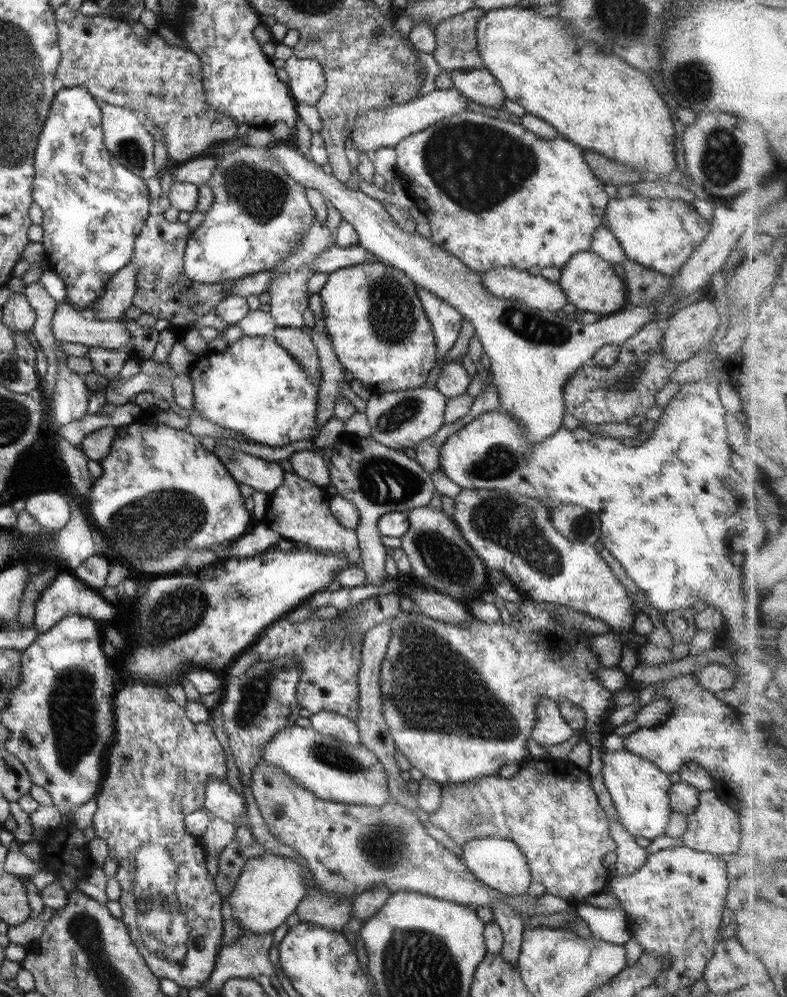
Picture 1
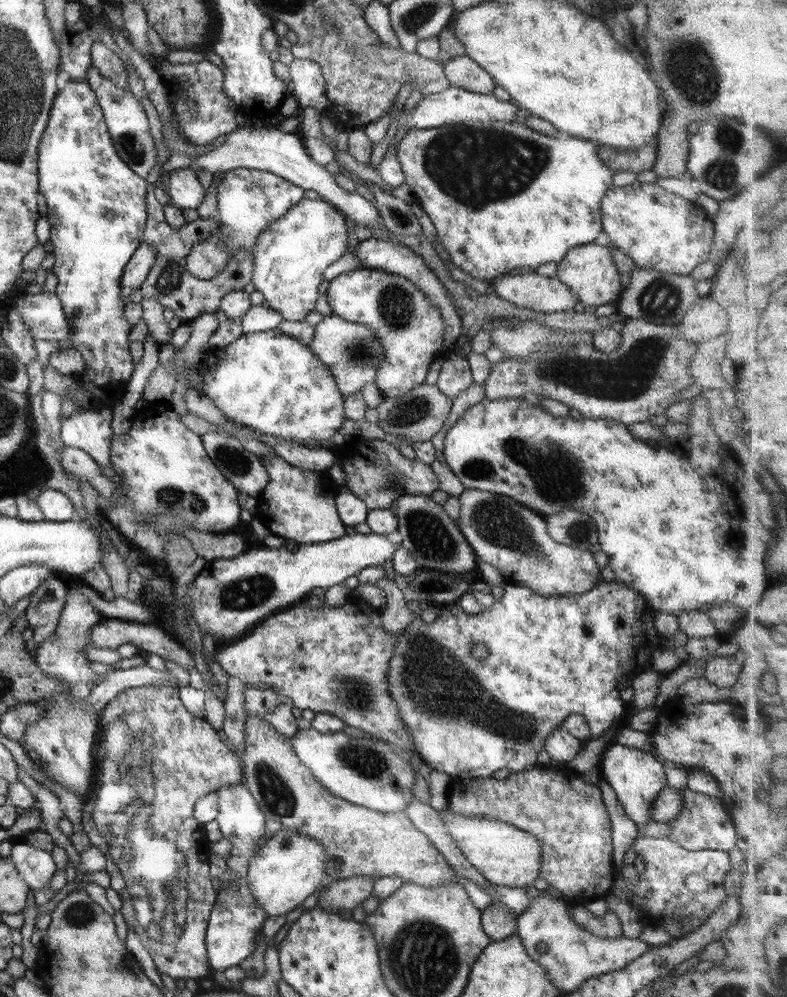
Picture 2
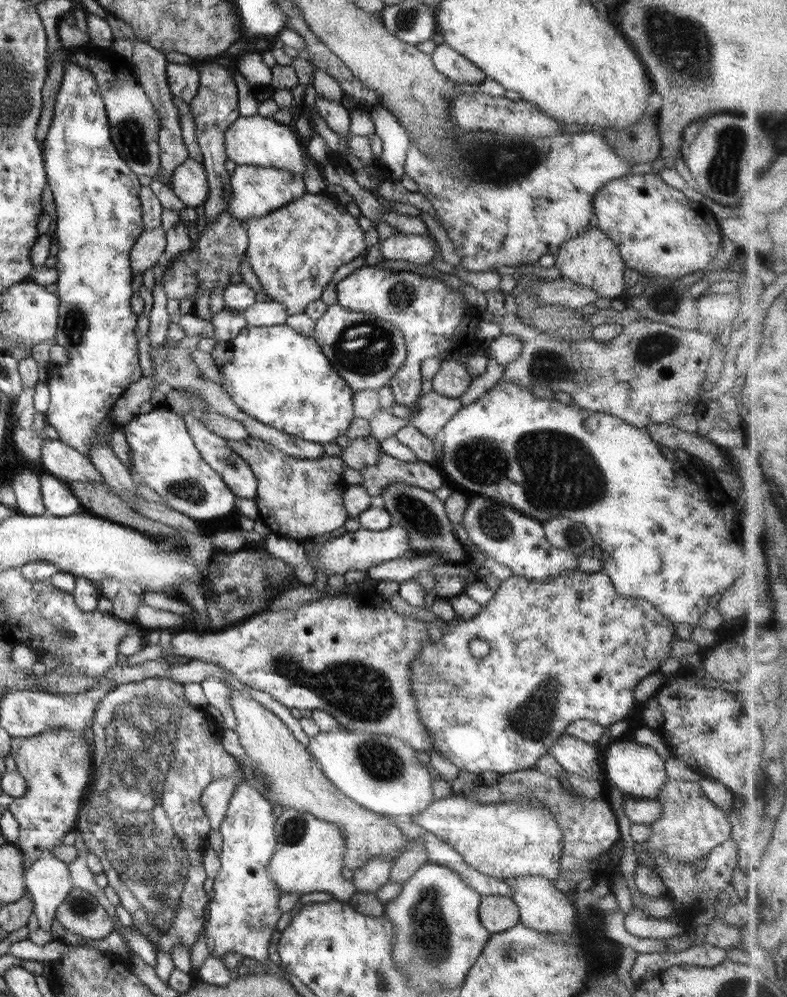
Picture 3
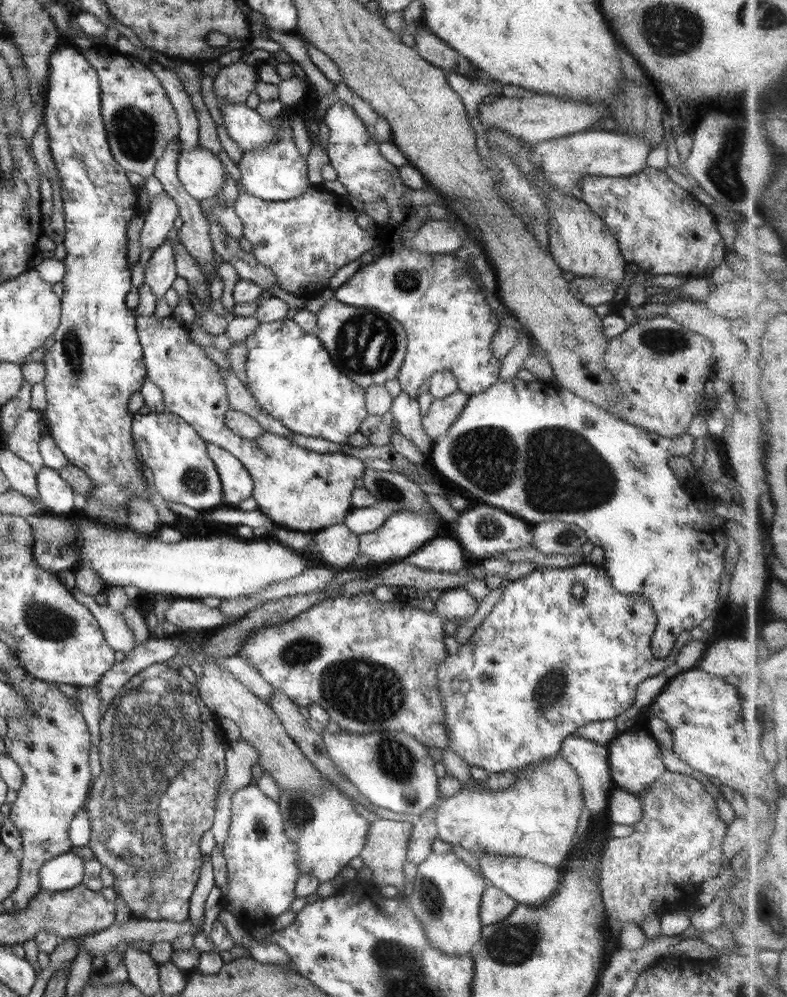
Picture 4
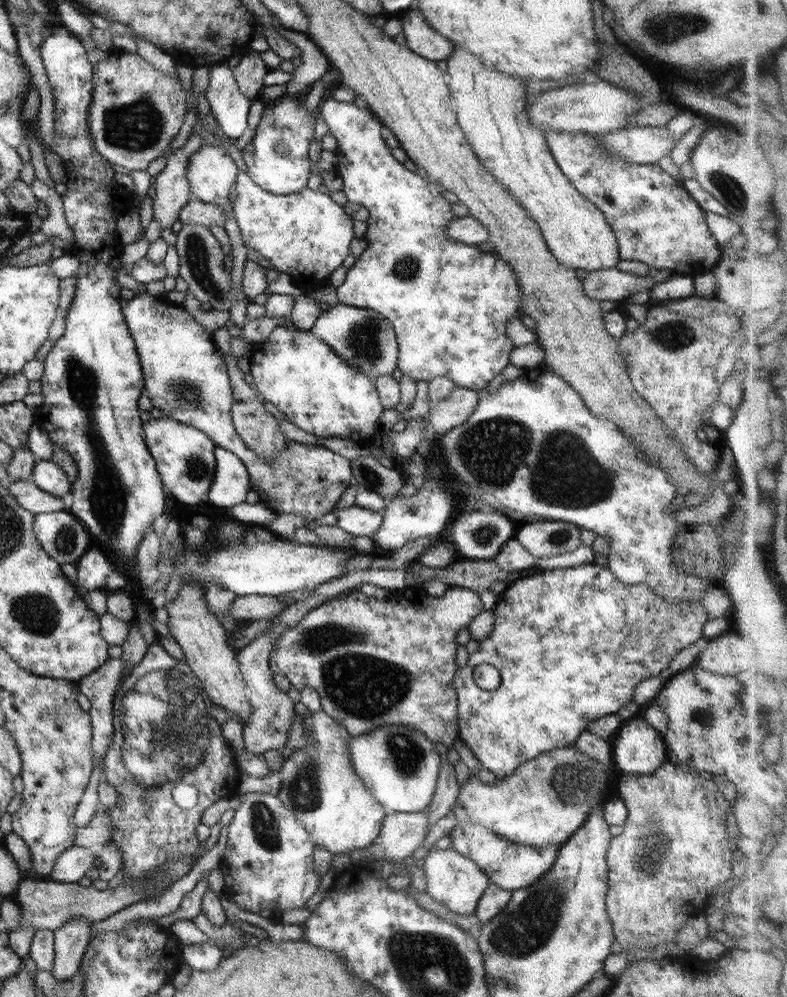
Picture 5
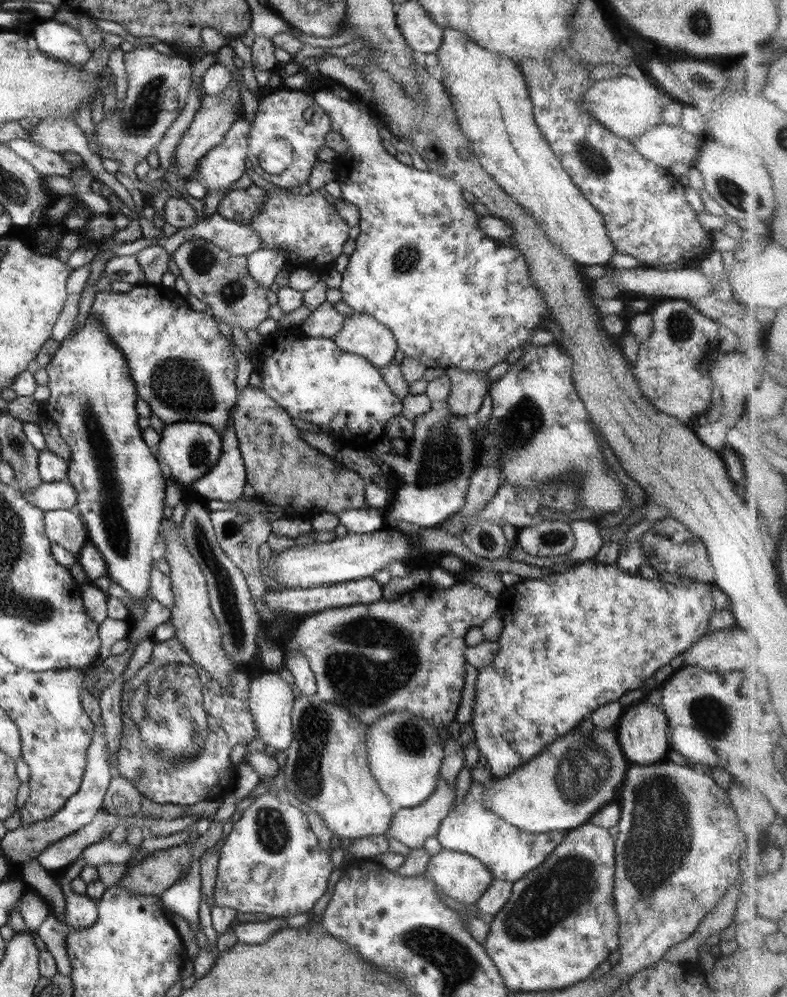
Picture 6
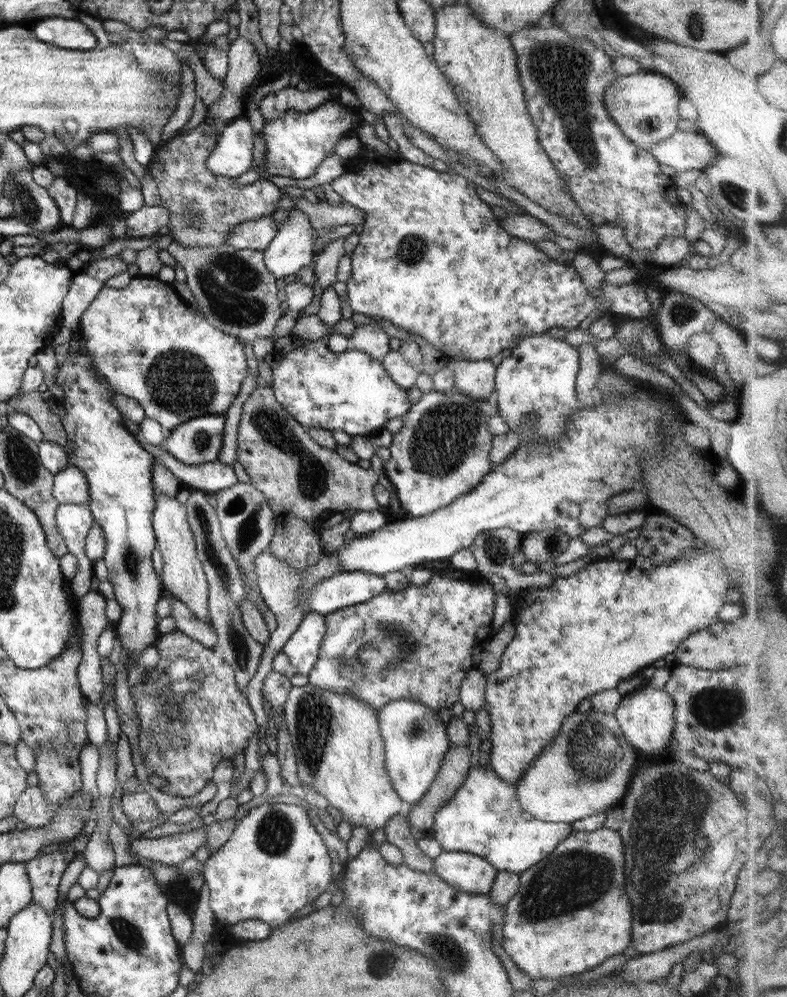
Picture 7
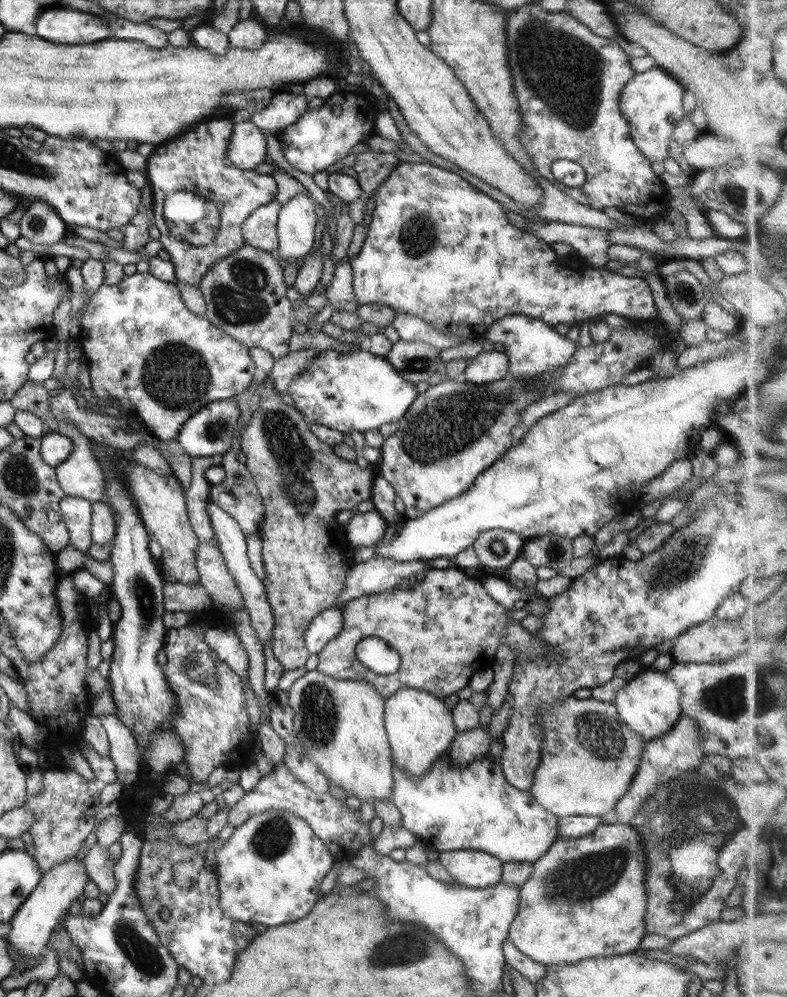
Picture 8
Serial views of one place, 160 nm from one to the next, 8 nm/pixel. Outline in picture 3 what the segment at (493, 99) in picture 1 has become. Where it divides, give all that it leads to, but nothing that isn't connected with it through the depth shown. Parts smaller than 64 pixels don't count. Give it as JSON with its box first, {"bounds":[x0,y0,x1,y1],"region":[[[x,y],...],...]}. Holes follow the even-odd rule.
{"bounds":[429,43,487,85],"region":[[[446,43],[436,45],[429,55],[433,60],[434,68],[455,82],[456,85],[477,85],[486,80],[487,76],[484,71]]]}

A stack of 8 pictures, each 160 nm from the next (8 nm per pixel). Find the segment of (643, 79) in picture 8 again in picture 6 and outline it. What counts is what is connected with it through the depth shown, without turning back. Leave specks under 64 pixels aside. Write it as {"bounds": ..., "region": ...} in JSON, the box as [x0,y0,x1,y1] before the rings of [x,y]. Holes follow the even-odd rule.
{"bounds":[581,75,665,141],"region":[[[620,75],[592,83],[581,105],[615,136],[632,141],[644,135],[647,130],[663,123],[665,93],[649,77],[641,81],[628,75]]]}

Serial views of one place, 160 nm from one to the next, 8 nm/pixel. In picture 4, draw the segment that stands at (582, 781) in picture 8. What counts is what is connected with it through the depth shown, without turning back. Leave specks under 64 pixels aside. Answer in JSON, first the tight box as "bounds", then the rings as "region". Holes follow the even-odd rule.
{"bounds":[435,755,584,872],"region":[[[558,755],[554,760],[546,759],[534,770],[526,769],[523,773],[518,773],[515,782],[507,789],[493,791],[488,787],[473,789],[463,786],[460,792],[443,797],[443,800],[438,799],[435,814],[438,839],[448,844],[462,845],[476,854],[476,858],[479,851],[496,856],[529,858],[552,865],[560,872],[571,854],[570,850],[573,849],[572,840],[578,830],[578,820],[584,803],[582,785],[576,769]]]}

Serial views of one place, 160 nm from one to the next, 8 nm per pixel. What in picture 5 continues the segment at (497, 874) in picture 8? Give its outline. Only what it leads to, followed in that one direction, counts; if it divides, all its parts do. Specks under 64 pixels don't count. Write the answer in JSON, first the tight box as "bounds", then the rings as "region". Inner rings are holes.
{"bounds":[420,848,491,915],"region":[[[452,848],[448,850],[430,849],[420,867],[426,875],[426,893],[441,905],[446,906],[448,910],[459,915],[474,915],[480,898],[491,883],[487,874],[473,860]]]}

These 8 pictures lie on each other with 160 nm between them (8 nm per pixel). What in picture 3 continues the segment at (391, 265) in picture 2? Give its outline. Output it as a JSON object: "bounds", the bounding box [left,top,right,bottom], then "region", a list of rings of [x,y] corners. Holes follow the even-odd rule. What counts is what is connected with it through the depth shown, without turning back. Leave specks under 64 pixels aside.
{"bounds":[380,231,436,264],"region":[[[396,231],[380,241],[384,260],[402,260],[426,264],[436,256],[436,240],[431,235],[406,234]]]}

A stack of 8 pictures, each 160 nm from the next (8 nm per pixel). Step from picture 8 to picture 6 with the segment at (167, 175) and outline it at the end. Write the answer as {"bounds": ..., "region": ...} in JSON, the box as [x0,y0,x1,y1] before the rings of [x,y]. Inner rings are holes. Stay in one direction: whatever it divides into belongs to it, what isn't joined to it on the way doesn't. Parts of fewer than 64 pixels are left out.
{"bounds":[217,185,267,224],"region":[[[256,185],[248,186],[246,189],[235,189],[222,198],[217,212],[226,220],[248,224],[252,218],[260,215],[266,195],[267,191]]]}

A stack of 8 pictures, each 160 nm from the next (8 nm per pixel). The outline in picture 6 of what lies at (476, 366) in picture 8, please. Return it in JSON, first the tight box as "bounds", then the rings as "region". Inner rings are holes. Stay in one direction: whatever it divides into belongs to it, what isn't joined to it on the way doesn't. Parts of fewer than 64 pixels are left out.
{"bounds":[445,368,491,416],"region":[[[447,368],[445,374],[451,380],[451,391],[446,402],[454,416],[475,416],[489,392],[491,380],[488,371],[470,371]]]}

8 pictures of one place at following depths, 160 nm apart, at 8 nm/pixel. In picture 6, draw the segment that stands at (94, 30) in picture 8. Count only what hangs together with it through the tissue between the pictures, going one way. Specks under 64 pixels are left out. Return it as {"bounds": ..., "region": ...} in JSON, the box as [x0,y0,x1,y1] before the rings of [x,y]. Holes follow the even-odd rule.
{"bounds":[30,17,93,67],"region":[[[51,17],[38,20],[37,25],[31,30],[30,36],[34,38],[36,47],[48,54],[48,56],[64,60],[64,62],[76,65],[77,67],[83,67],[93,53],[88,45],[86,45],[84,37],[80,35],[76,28],[66,23],[55,21]]]}

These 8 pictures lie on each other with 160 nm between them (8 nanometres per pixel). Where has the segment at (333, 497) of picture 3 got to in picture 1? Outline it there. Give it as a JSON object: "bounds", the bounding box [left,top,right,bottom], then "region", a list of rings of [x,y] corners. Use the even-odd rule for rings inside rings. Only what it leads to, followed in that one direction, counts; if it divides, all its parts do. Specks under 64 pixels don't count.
{"bounds":[261,471,361,566],"region":[[[285,471],[284,482],[268,494],[268,508],[261,521],[282,538],[306,544],[310,549],[325,553],[336,553],[348,557],[351,564],[361,566],[361,554],[355,530],[346,528],[333,515],[330,508],[331,495],[326,488],[298,476],[294,471]]]}

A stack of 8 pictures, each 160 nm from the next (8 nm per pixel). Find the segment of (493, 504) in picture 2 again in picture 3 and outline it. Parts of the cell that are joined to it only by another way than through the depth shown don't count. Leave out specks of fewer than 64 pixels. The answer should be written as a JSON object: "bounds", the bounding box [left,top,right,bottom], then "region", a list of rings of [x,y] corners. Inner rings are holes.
{"bounds":[461,495,578,581],"region":[[[476,495],[469,500],[461,522],[474,545],[484,550],[484,554],[491,556],[496,562],[511,568],[516,576],[545,581],[550,577],[578,570],[578,554],[554,548],[549,544],[543,523],[482,495]]]}

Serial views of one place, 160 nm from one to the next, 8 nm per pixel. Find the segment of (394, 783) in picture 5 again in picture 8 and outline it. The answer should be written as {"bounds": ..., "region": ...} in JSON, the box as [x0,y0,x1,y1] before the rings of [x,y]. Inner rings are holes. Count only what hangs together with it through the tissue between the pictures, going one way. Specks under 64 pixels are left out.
{"bounds":[385,688,458,777],"region":[[[402,688],[385,700],[385,729],[394,766],[415,777],[430,771],[438,758],[447,755],[458,731],[443,700],[416,688]]]}

